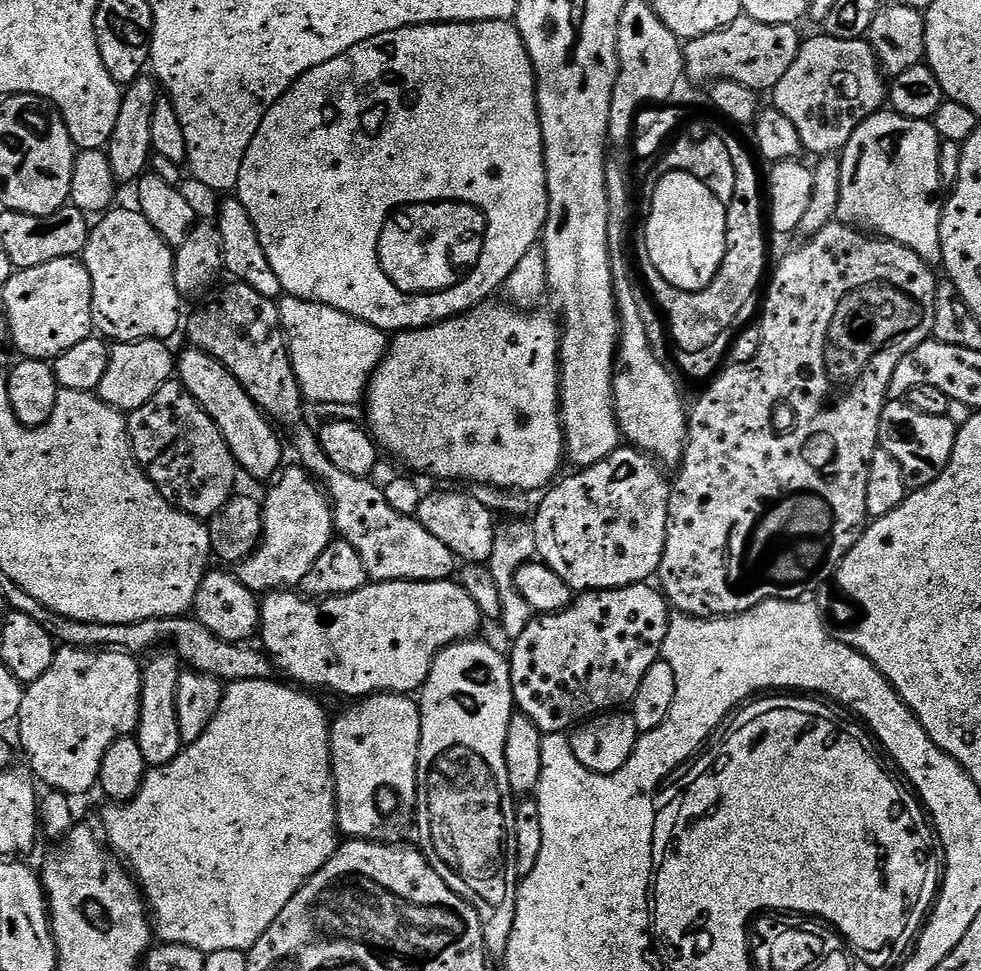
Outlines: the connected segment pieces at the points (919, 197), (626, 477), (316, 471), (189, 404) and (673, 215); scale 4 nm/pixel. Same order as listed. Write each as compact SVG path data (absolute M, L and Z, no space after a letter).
M881 110L869 120L863 120L854 130L850 142L839 157L842 166L842 190L838 194L836 220L849 228L867 230L883 239L893 240L918 254L929 266L943 265L940 213L942 185L938 170L940 135L931 120L911 120L891 110Z
M621 446L615 448L602 462L591 464L589 468L580 468L576 470L573 476L566 477L567 475L565 475L559 482L553 483L543 493L543 496L545 495L544 501L541 502L540 509L536 512L536 520L534 519L532 524L532 529L536 535L536 556L546 567L554 570L554 574L558 574L558 578L562 578L562 582L570 585L573 593L576 594L614 590L622 586L651 581L660 571L662 554L666 546L666 534L668 533L668 503L670 502L672 486L669 477L664 477L663 471L665 472L665 469L647 452L641 452L639 448L631 446Z
M300 424L296 428L296 452L300 455L299 463L311 476L315 476L320 481L324 491L327 492L332 505L332 522L335 531L338 533L339 539L350 542L350 546L354 546L354 550L358 550L368 571L369 581L452 580L457 575L457 557L434 534L430 534L430 531L426 530L416 518L398 514L398 510L394 510L394 506L390 506L390 502L386 502L384 489L379 483L371 484L373 481L363 476L342 474L342 470L338 470L338 466L334 466L334 462L330 462L330 458L326 458L320 445L319 435L313 429L311 432L304 424Z
M179 379L165 382L146 406L127 417L127 422L134 458L166 502L205 522L228 505L237 491L237 462L216 423Z
M671 172L659 177L655 182L657 184L656 189L652 192L652 209L648 212L648 225L644 228L644 248L648 251L648 257L646 257L647 263L652 264L654 270L658 270L658 274L662 274L662 278L666 278L666 282L670 282L670 286L674 286L678 290L686 290L687 292L701 292L703 288L710 286L710 282L714 282L714 278L722 266L722 258L728 249L728 243L726 242L727 207L721 200L714 198L714 194L710 194L710 190L701 180L685 172Z

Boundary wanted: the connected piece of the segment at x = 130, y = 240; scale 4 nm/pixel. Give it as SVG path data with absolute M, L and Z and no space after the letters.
M113 207L97 220L91 225L82 253L92 283L95 331L112 342L171 341L176 327L182 324L182 295L175 286L173 249L135 207Z

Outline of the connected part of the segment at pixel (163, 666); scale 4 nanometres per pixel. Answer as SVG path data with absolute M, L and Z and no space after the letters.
M175 653L153 655L148 664L145 663L141 676L143 678L143 690L140 695L140 716L136 737L139 749L150 768L160 768L169 764L183 751L181 735L178 734L177 722L177 678L180 676L182 666L179 657Z

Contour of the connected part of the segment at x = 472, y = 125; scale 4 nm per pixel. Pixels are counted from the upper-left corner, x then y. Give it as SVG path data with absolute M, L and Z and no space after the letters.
M474 20L471 24L419 24L413 28L394 30L390 34L378 34L378 38L370 38L366 42L358 42L346 54L338 54L338 58L330 58L330 62L322 62L322 66L314 66L306 74L302 74L287 94L281 98L262 118L262 126L258 126L258 134L254 134L254 142L246 150L246 158L242 158L242 170L238 174L238 186L235 195L246 206L246 214L250 214L250 222L258 230L258 242L262 250L266 250L266 258L278 274L281 289L289 297L297 300L309 300L311 304L325 304L339 312L350 314L355 320L366 322L370 326L379 328L385 334L398 332L413 332L415 328L428 328L452 316L463 316L480 304L485 303L495 292L503 289L506 278L518 266L518 261L532 248L537 247L538 239L548 220L548 175L544 165L544 139L540 129L540 107L536 105L536 71L532 65L530 54L524 45L522 34L512 20Z

